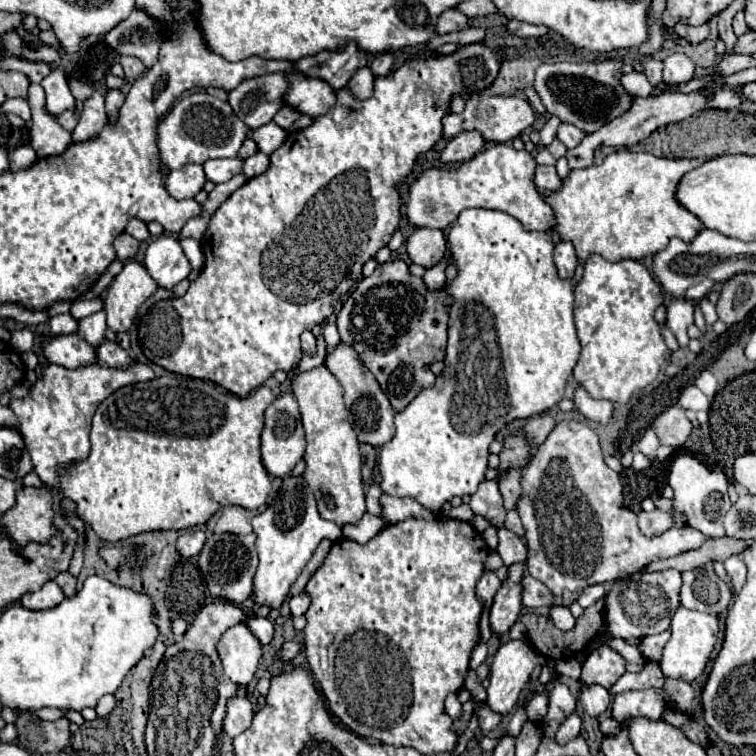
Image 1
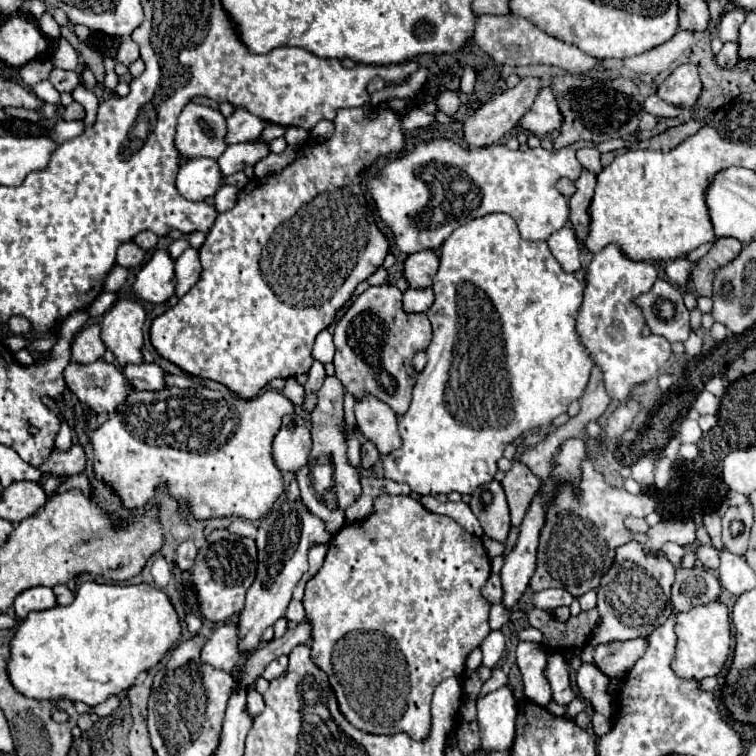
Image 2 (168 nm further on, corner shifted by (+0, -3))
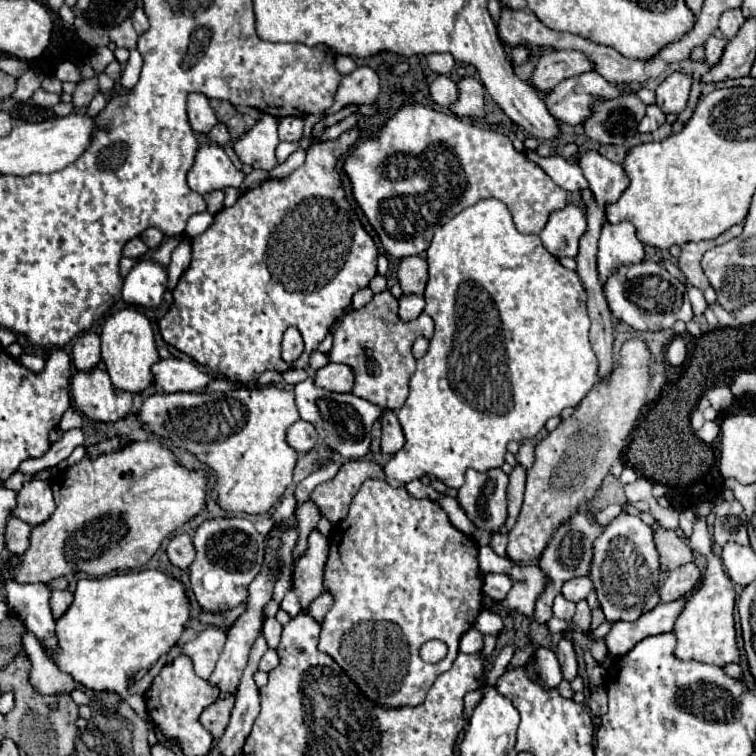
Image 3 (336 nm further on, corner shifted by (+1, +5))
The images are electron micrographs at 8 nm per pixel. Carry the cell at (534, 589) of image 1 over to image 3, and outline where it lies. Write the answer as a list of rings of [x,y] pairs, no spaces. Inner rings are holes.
[[[576,577],[576,579],[570,579],[564,583],[562,587],[562,595],[570,601],[580,601],[580,599],[586,599],[588,593],[594,589],[590,577]]]

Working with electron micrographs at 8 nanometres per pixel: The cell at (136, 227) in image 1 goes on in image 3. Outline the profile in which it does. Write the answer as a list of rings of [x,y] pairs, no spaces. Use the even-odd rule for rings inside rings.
[[[150,227],[150,229],[146,229],[146,231],[140,235],[140,239],[142,239],[150,249],[156,249],[156,247],[164,241],[164,235],[162,235],[162,231]]]

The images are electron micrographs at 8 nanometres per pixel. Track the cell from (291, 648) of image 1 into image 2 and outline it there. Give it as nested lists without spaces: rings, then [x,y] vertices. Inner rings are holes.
[[[281,655],[281,657],[273,659],[273,661],[263,669],[261,677],[263,677],[263,679],[267,679],[267,681],[271,681],[271,679],[275,679],[275,677],[283,675],[283,673],[285,673],[285,669],[287,669],[287,663],[289,663],[287,655]]]

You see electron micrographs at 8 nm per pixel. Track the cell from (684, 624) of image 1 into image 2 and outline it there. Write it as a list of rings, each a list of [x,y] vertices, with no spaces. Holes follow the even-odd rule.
[[[717,601],[703,607],[693,607],[691,611],[677,613],[677,651],[671,661],[671,669],[681,679],[703,679],[717,675],[729,655],[729,611]]]

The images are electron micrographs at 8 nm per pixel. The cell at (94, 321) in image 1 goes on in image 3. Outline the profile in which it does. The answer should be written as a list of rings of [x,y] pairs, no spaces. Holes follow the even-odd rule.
[[[84,333],[72,347],[72,363],[78,371],[90,373],[100,363],[100,337],[96,333]]]

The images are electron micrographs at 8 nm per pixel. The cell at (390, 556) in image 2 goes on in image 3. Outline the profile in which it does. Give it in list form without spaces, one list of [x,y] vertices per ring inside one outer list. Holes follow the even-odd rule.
[[[374,479],[362,483],[360,491],[352,499],[348,517],[332,527],[332,533],[330,533],[328,541],[330,541],[330,555],[328,555],[326,571],[324,571],[324,585],[334,595],[334,605],[332,605],[332,609],[326,613],[326,617],[322,621],[322,633],[320,633],[318,649],[328,653],[348,673],[348,677],[362,689],[362,693],[368,699],[372,699],[374,703],[384,705],[384,707],[420,705],[424,701],[424,697],[426,697],[426,691],[436,681],[436,677],[452,667],[452,661],[458,655],[458,643],[460,643],[462,633],[468,631],[474,625],[474,619],[482,611],[482,579],[480,579],[480,571],[478,571],[478,543],[472,537],[460,533],[448,521],[448,515],[444,513],[444,509],[440,509],[440,505],[436,505],[432,501],[426,501],[426,499],[414,499],[414,497],[410,497],[406,493],[404,487],[394,489],[386,481],[374,481]],[[428,639],[438,639],[442,643],[446,643],[448,653],[446,653],[446,657],[442,661],[424,663],[420,659],[418,651],[420,651],[422,643],[426,643]]]

